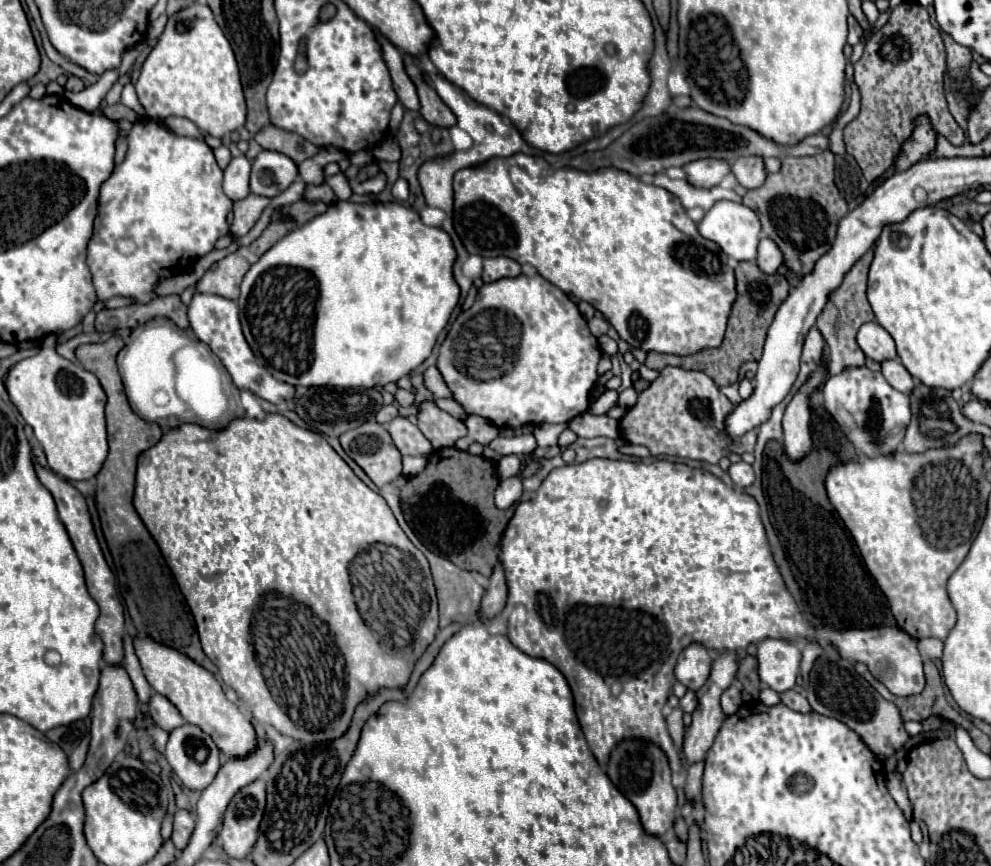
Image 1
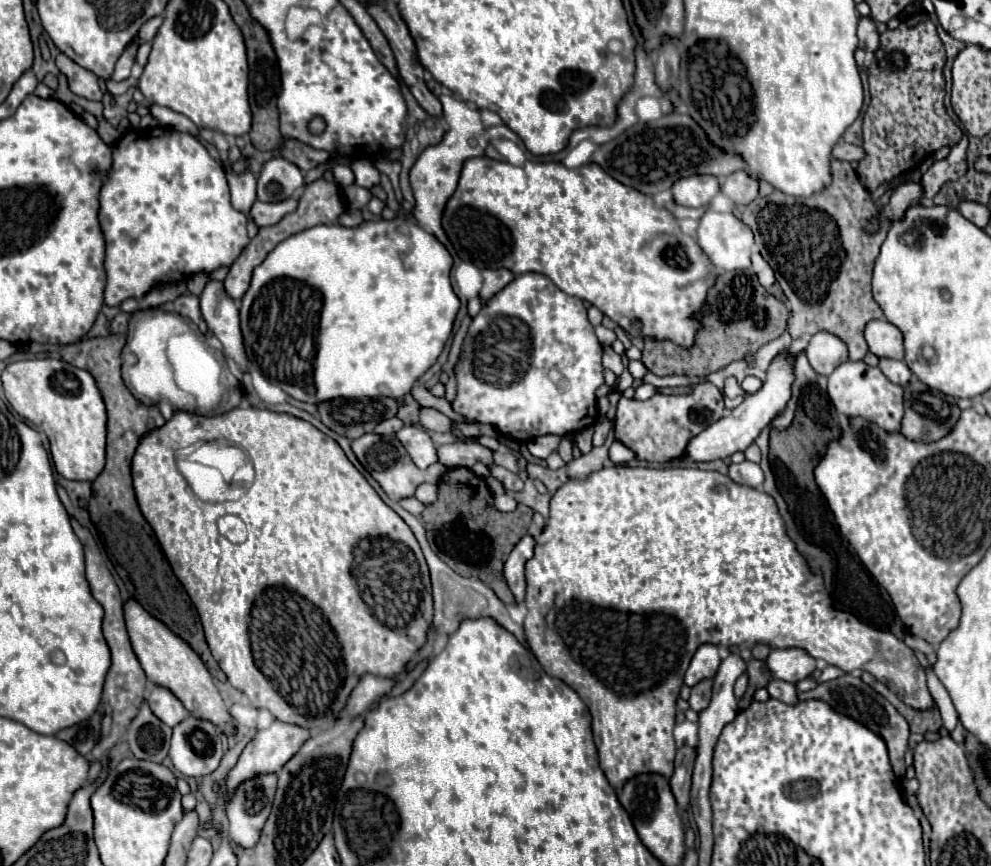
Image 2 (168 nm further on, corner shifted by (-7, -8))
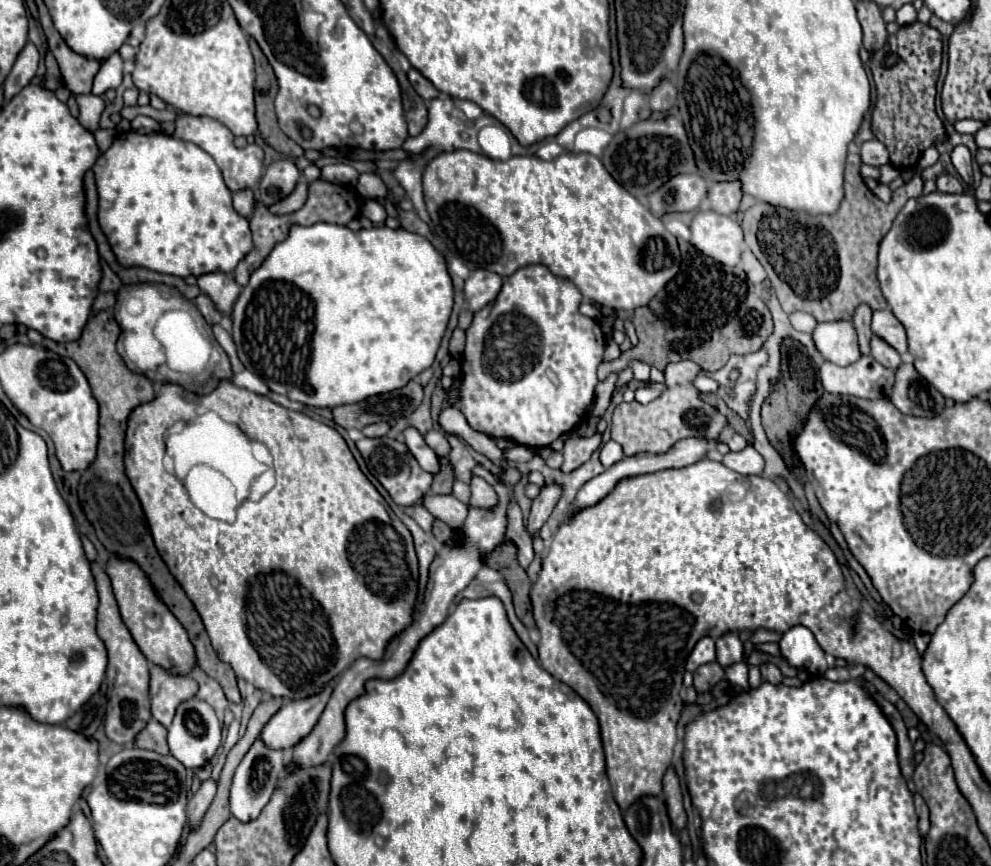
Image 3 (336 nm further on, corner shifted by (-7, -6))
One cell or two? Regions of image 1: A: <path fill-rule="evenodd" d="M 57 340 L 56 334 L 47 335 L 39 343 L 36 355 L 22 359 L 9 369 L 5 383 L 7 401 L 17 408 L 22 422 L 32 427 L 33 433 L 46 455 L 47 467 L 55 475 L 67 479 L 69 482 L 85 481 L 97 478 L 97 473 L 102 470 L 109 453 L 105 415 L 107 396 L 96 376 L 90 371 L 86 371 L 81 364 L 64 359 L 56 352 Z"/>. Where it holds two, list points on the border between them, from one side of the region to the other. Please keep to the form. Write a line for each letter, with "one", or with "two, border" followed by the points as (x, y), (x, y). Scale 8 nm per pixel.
A: one

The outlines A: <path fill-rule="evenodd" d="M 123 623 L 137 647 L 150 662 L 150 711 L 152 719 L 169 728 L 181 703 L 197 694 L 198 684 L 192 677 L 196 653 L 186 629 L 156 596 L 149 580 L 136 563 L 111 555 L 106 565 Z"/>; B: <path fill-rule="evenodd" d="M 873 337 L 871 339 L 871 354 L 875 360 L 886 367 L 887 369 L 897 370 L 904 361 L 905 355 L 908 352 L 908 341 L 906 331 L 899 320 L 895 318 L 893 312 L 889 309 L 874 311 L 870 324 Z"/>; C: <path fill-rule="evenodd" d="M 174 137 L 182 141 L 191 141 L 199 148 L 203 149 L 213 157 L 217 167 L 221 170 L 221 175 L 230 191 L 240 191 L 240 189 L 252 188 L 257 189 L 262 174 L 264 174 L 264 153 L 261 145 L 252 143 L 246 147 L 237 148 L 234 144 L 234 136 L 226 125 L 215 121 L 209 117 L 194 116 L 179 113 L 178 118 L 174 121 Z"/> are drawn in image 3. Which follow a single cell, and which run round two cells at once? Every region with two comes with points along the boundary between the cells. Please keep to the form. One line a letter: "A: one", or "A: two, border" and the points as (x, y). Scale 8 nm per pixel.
A: two, border (150, 664), (157, 664), (172, 673), (191, 676)
B: two, border (873, 336), (881, 338), (903, 355)
C: one

